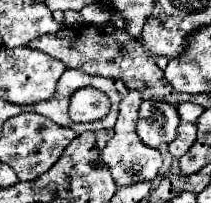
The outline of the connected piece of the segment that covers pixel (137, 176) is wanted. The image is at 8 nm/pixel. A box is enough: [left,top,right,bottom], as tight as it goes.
[100,91,162,187]

